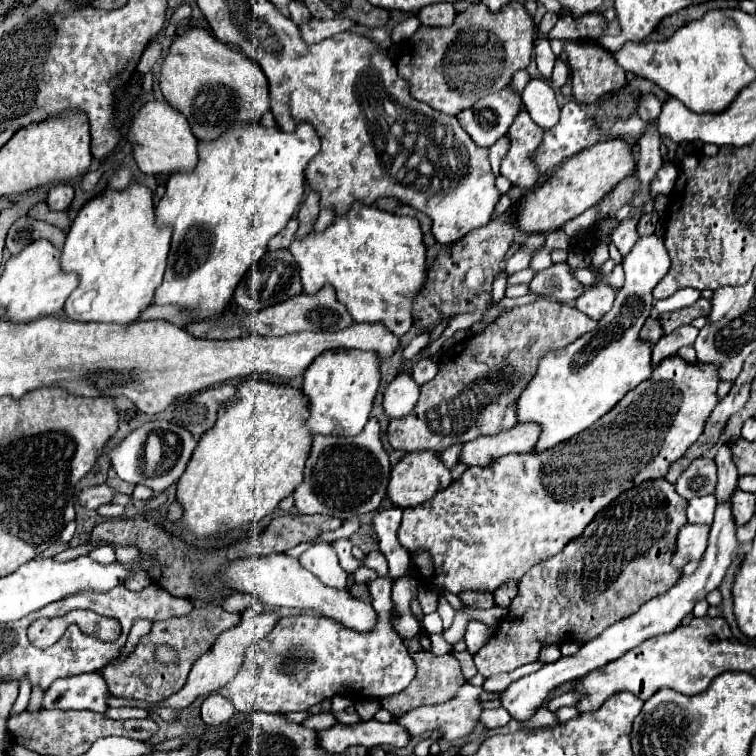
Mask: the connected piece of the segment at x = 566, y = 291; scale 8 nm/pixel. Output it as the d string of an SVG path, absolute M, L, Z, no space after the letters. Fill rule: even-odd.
M555 264L547 270L537 272L529 288L531 292L553 298L557 302L573 302L585 292L585 286L577 278L571 278L567 264Z

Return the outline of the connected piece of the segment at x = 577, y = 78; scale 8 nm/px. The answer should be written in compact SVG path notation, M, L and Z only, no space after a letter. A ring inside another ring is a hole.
M569 40L565 52L573 74L573 98L579 104L591 104L599 96L625 86L625 70L597 42Z

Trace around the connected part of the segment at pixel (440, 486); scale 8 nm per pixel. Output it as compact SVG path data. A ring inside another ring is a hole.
M407 452L391 470L387 496L395 506L407 508L431 500L437 492L445 490L453 482L451 470L441 462L437 452Z

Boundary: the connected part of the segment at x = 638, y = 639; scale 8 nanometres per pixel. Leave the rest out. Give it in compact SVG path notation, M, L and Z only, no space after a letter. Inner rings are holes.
M731 496L727 502L719 502L717 510L715 510L715 520L711 524L711 536L709 536L709 546L707 552L703 554L699 568L695 570L695 574L691 576L683 576L667 594L649 600L647 604L643 604L639 608L639 612L635 612L633 616L609 626L599 638L593 638L591 642L587 642L587 646L583 646L577 654L567 656L567 658L559 658L553 664L545 664L541 670L519 678L517 682L513 682L503 694L501 694L501 704L503 708L511 714L513 720L517 722L527 722L533 718L533 714L543 706L543 702L547 700L547 696L551 694L551 690L555 690L557 686L561 686L563 682L569 680L577 680L581 676L585 676L591 670L603 668L605 664L617 660L619 656L623 656L627 650L639 646L643 640L669 632L673 628L677 628L683 620L683 616L687 616L689 612L693 612L695 602L703 600L711 590L719 588L731 560L733 560L733 552L737 548L737 538L735 538L735 518L733 518L733 508L731 508Z

